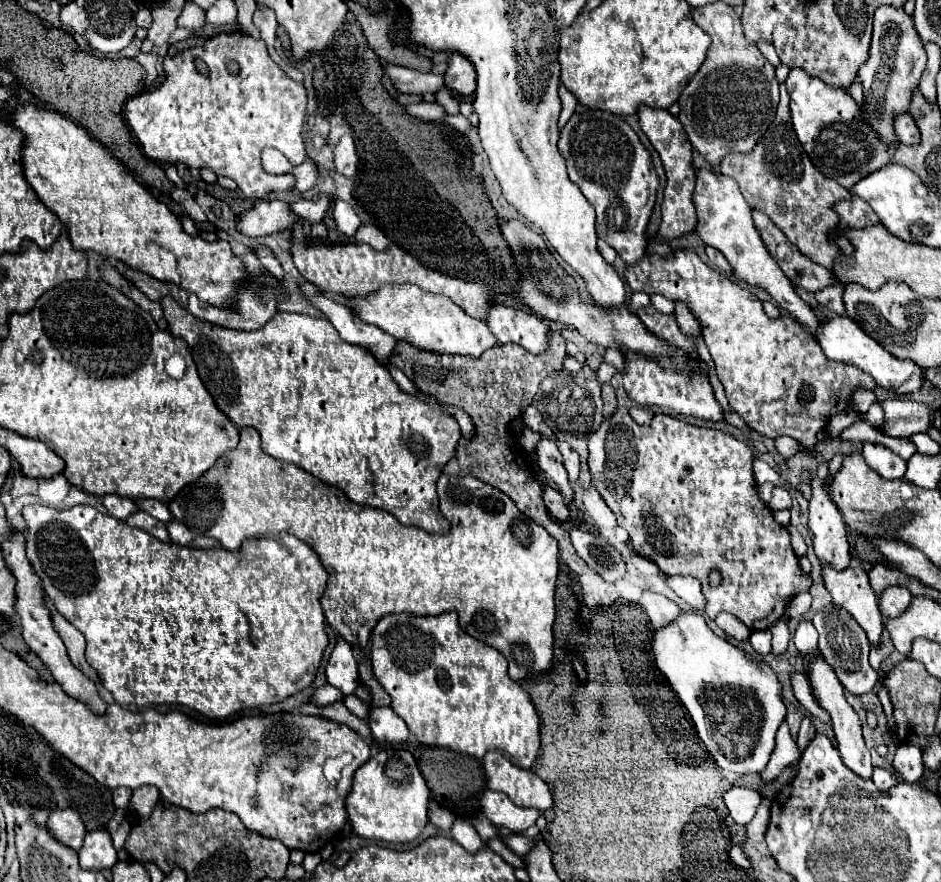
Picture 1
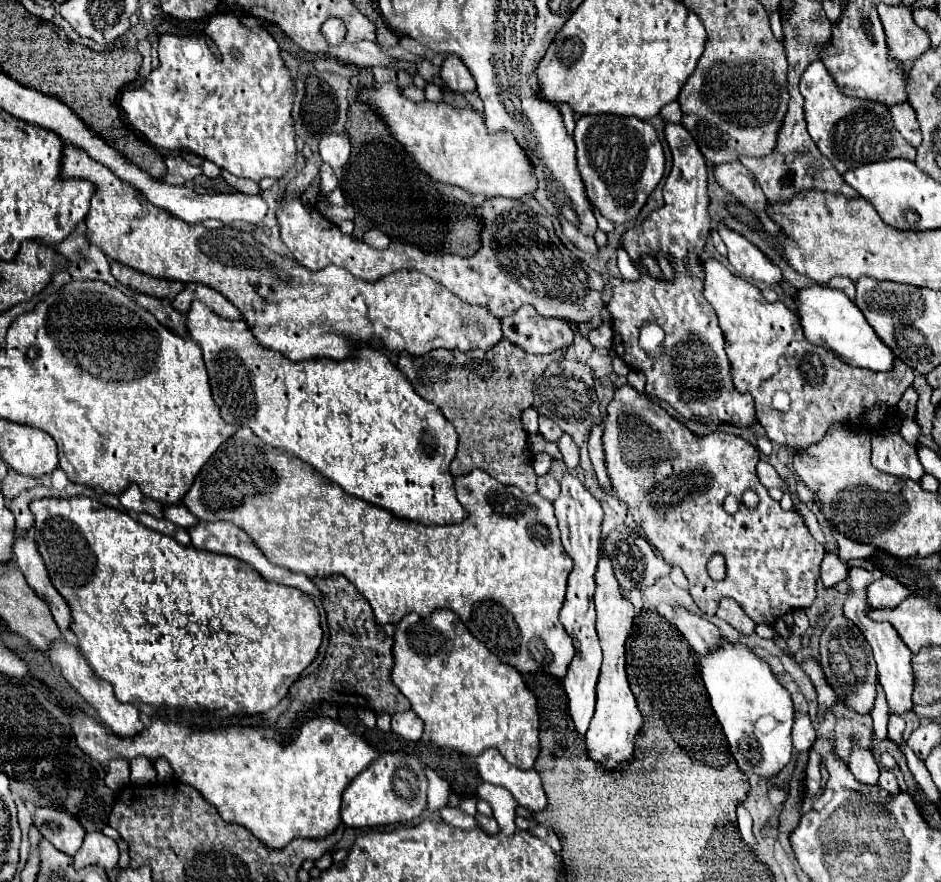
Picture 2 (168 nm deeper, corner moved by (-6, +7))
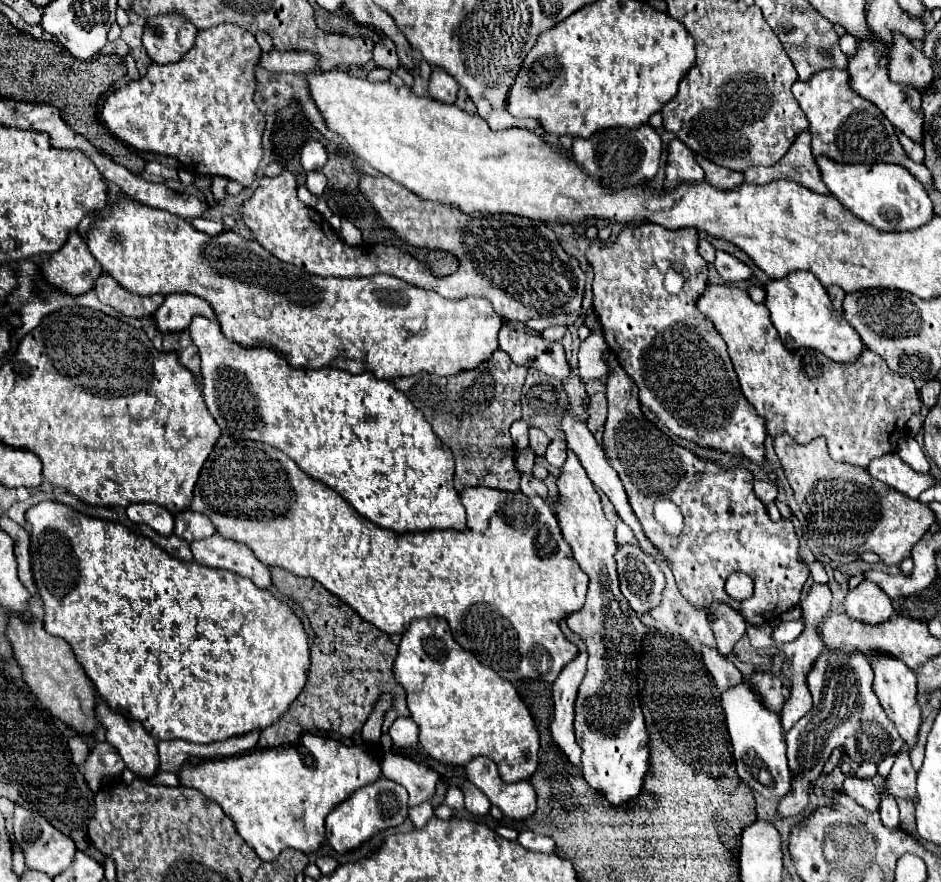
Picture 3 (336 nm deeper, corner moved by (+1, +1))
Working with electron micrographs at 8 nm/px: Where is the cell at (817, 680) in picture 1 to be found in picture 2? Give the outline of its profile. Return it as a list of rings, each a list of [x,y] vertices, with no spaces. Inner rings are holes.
[[[853,744],[853,750],[851,750],[849,770],[861,784],[873,786],[879,780],[879,764],[873,758],[873,752],[869,748],[863,748],[857,744]]]

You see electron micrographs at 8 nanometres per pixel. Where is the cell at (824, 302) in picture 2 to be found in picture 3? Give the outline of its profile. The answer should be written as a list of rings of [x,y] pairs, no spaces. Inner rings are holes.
[[[792,272],[782,280],[772,280],[766,286],[764,306],[770,310],[772,324],[778,328],[778,334],[784,344],[790,342],[792,338],[796,346],[814,348],[824,356],[828,356],[830,360],[842,362],[842,364],[858,360],[858,356],[862,356],[862,352],[866,350],[860,336],[846,322],[844,312],[832,306],[832,300],[826,288],[810,272]]]

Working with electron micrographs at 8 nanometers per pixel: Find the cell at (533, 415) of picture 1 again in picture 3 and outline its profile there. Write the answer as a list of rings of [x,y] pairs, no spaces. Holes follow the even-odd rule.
[[[532,426],[532,428],[530,428],[530,448],[532,448],[536,454],[544,456],[548,444],[550,444],[550,438],[548,438],[540,428],[534,428],[534,426]]]

